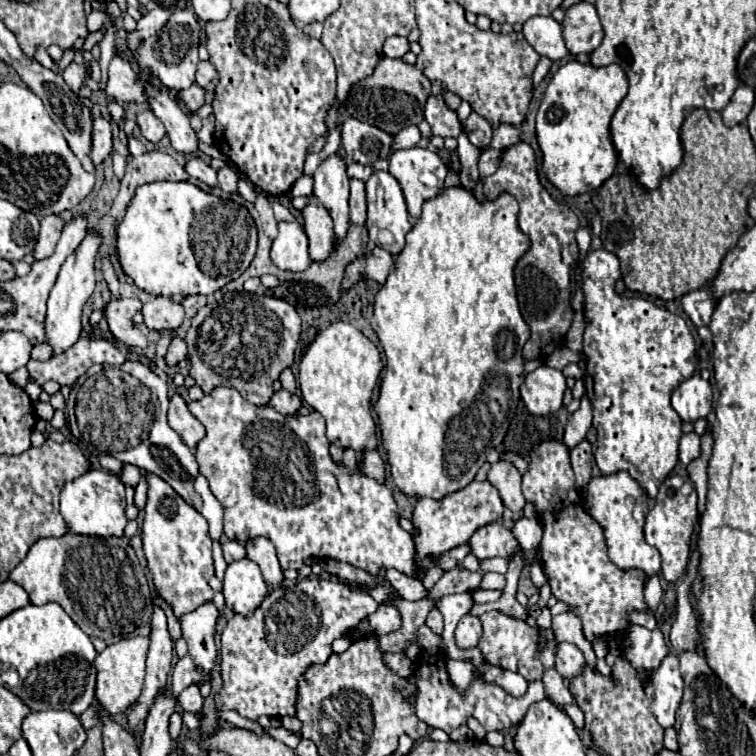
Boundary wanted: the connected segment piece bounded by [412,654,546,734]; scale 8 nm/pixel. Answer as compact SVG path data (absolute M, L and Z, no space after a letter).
M422 656L422 662L412 678L412 682L418 688L416 694L416 714L422 722L426 722L430 728L440 728L444 732L452 732L456 730L460 724L466 724L468 716L474 716L486 730L504 730L504 728L512 728L516 726L530 704L546 698L546 692L542 688L542 682L532 682L528 686L528 692L522 698L512 698L508 692L504 692L502 688L482 682L480 678L474 680L470 684L470 688L466 690L466 696L462 696L448 680L448 672L446 672L446 664L444 664L444 656Z

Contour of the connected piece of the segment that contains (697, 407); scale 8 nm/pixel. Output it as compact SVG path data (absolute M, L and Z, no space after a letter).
M698 372L692 378L684 380L672 392L672 408L684 422L696 422L698 418L706 418L712 410L710 404L712 388Z

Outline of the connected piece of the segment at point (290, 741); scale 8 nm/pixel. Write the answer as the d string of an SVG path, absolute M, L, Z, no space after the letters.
M283 726L279 728L269 727L265 730L270 736L274 737L277 740L280 740L292 749L295 749L301 740L301 736L299 737L297 734L288 731Z

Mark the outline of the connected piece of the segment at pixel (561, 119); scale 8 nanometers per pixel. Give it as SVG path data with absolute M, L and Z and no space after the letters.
M572 60L548 84L536 114L536 138L542 152L542 172L564 196L596 190L614 174L618 156L610 140L610 120L626 92L628 80L618 64L596 68Z

